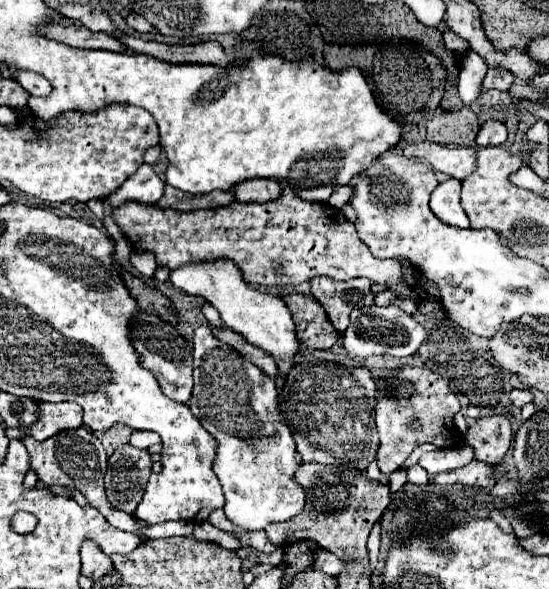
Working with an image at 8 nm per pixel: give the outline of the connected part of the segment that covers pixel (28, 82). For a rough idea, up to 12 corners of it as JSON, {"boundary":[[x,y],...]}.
{"boundary":[[20,71],[16,81],[34,97],[48,97],[52,85],[38,73]]}

